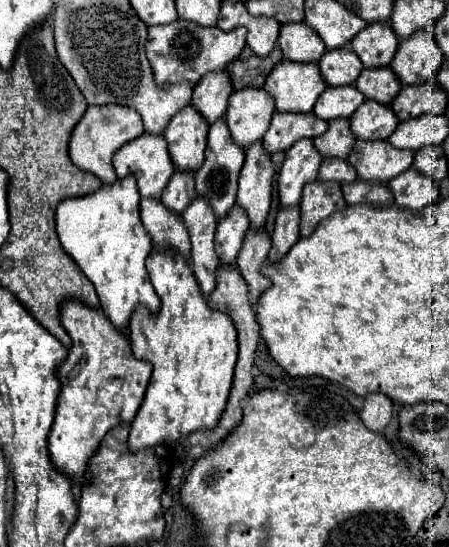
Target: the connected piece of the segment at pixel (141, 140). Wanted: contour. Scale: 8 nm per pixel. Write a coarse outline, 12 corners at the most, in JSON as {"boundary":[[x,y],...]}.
{"boundary":[[140,134],[114,154],[118,178],[160,198],[176,170],[162,134]]}

